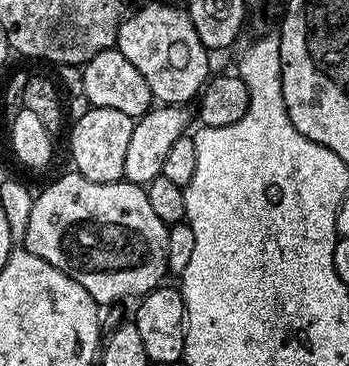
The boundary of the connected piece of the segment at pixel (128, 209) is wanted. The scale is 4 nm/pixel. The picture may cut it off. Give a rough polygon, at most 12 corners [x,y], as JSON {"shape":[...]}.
{"shape":[[70,172],[23,247],[102,307],[169,274],[145,186]]}

